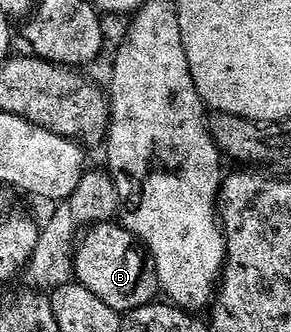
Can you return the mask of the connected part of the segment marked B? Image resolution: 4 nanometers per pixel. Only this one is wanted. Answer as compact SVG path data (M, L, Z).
M118 222L101 223L90 228L76 246L74 257L74 278L82 287L89 289L93 297L101 297L109 309L130 313L156 302L160 294L159 278L147 248L133 232Z

